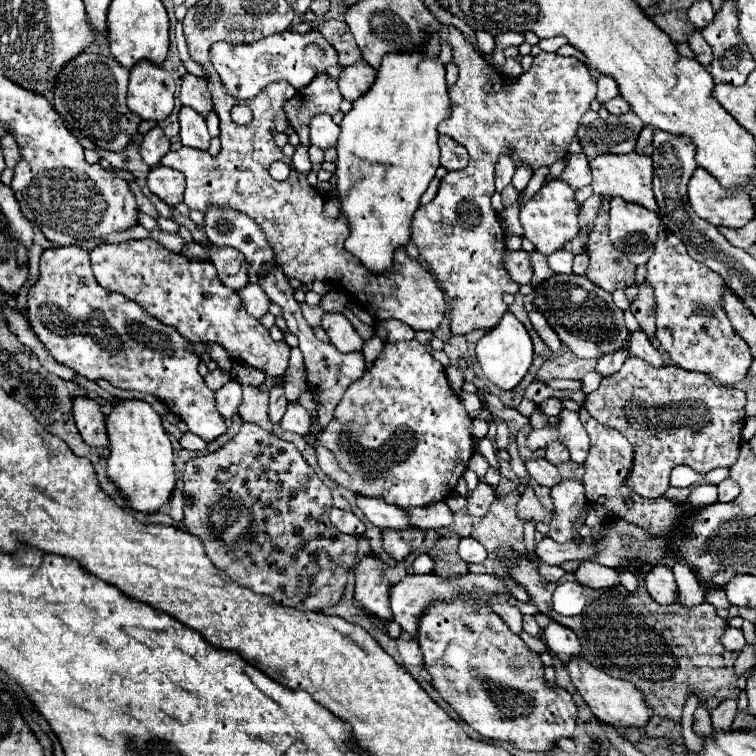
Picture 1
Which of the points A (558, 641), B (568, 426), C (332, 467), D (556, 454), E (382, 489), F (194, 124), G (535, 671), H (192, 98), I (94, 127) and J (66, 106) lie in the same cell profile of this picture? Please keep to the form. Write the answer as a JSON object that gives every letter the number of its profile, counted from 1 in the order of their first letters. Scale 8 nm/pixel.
{"A":1,"B":2,"C":3,"D":4,"E":3,"F":5,"G":6,"H":7,"I":8,"J":8}

